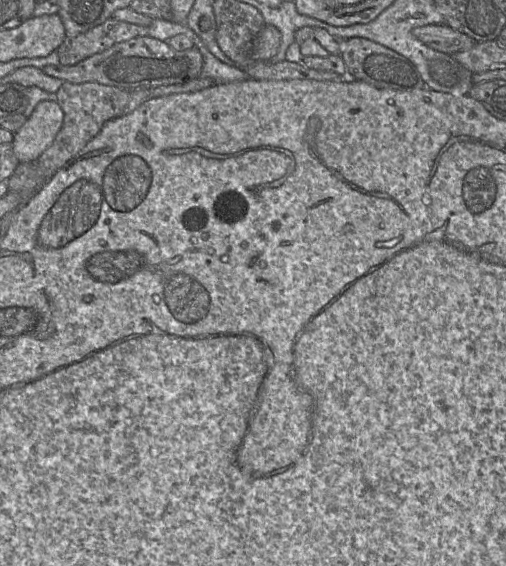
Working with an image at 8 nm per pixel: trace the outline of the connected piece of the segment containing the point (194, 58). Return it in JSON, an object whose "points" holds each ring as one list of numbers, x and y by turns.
{"points":[[139,36,116,43,103,52,94,54,75,65,47,65,42,68,42,71,49,76,70,83,97,82,132,91,136,88,154,88,187,83,200,78,202,66,202,55,195,47,177,51,170,47,166,41,150,36]]}

